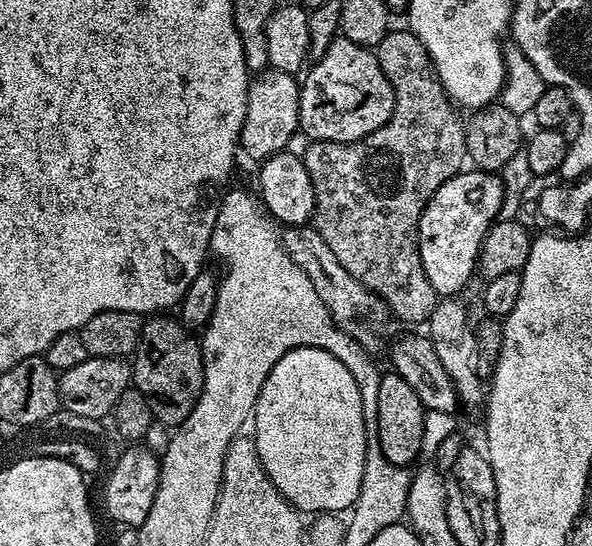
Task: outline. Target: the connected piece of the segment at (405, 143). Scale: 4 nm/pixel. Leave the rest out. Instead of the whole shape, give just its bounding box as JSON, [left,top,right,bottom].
[303,28,466,322]

